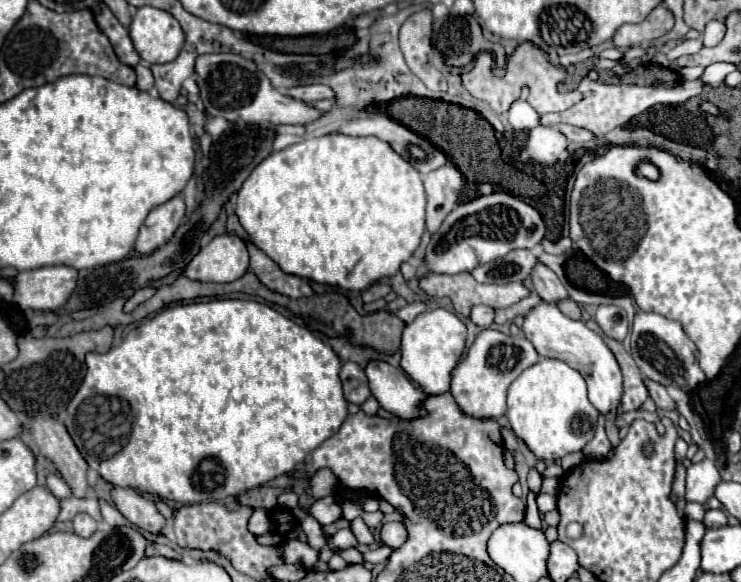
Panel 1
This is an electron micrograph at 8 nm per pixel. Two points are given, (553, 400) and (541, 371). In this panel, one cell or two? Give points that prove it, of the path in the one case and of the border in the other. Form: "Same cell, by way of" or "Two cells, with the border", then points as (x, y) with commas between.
Same cell, by way of (544, 388)

